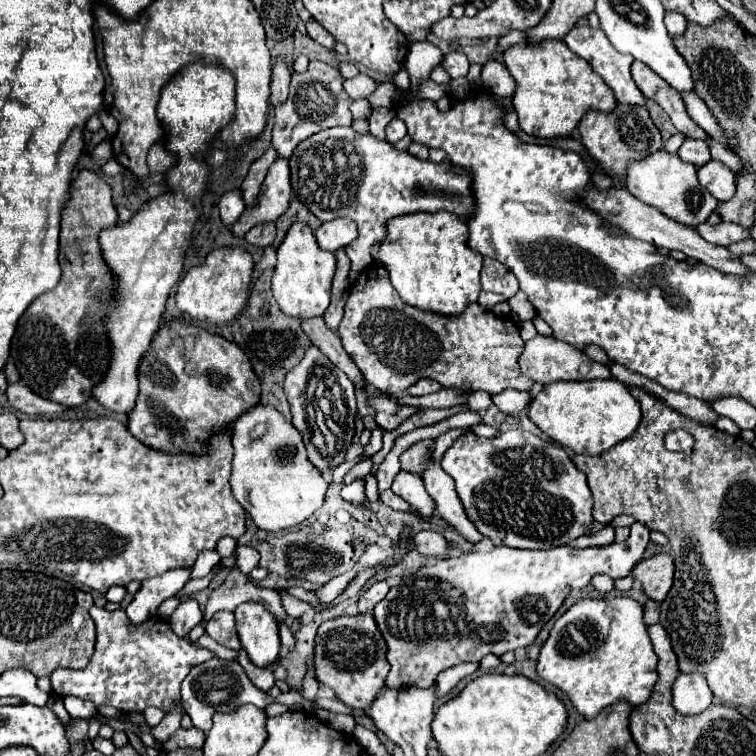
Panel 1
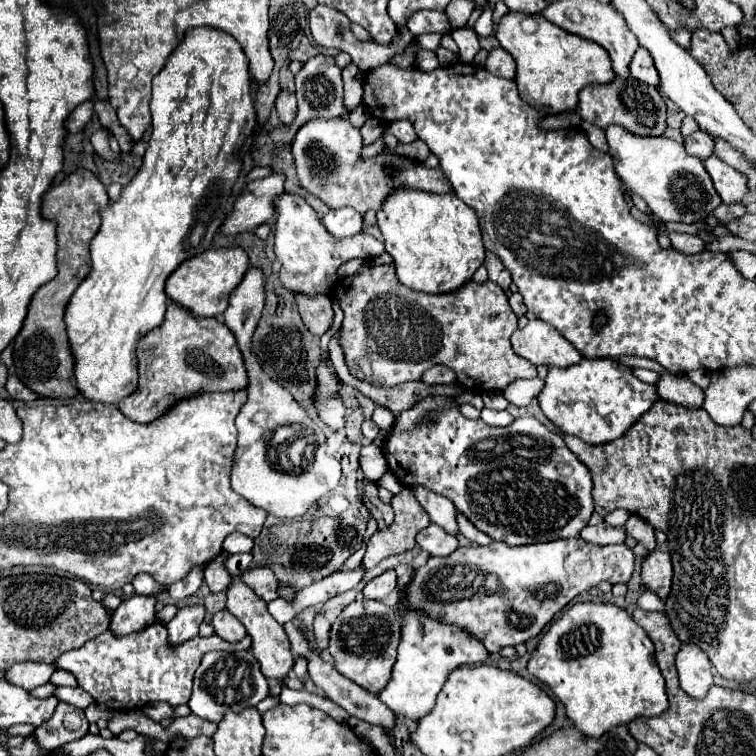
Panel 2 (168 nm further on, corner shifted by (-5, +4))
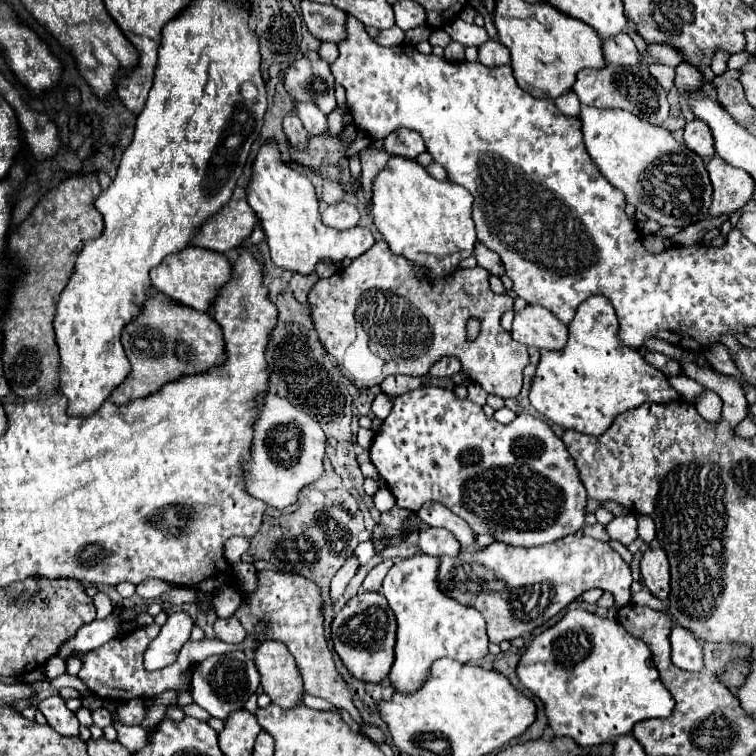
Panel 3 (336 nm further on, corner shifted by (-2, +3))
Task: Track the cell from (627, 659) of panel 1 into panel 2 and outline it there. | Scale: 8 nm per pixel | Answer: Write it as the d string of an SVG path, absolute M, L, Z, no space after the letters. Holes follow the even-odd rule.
M576 603L564 611L540 639L532 659L528 661L528 671L550 687L554 697L564 703L566 717L586 737L602 737L618 725L628 725L636 717L656 717L668 707L664 677L654 661L654 645L650 637L624 609L616 605Z

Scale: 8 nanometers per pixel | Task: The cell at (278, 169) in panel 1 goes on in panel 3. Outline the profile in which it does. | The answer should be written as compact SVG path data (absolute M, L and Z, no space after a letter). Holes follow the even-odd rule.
M235 188L229 204L221 208L217 218L211 218L201 228L201 234L193 240L193 246L227 252L239 246L253 232L257 222L259 220L247 202L247 188Z

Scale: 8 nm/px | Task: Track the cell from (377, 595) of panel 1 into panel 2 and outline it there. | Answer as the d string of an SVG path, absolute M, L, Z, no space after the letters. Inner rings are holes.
M390 569L366 583L364 597L366 599L384 599L386 595L390 595L394 591L394 587L396 587L396 571Z

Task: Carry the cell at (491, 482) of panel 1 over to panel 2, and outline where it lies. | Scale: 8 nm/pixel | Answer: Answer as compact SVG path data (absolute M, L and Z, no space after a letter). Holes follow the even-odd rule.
M426 397L396 417L382 453L402 485L420 485L444 495L476 529L510 547L578 537L594 513L590 471L566 447L562 435L552 433L534 417L520 417L508 427L492 427L482 419L466 419L452 397Z

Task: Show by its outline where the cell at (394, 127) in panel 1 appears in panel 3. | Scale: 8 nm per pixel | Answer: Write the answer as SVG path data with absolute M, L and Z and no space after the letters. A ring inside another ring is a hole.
M399 128L399 130L391 132L385 138L385 150L389 154L399 154L399 156L405 156L405 158L415 158L421 152L425 152L425 144L423 144L423 138L415 130Z

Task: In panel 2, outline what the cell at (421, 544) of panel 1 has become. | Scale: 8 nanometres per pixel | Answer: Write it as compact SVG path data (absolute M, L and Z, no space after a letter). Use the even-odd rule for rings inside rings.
M430 523L426 529L422 529L416 537L420 549L428 551L434 557L446 557L452 551L458 549L458 539L450 533L446 533L442 527L436 527L434 523Z

